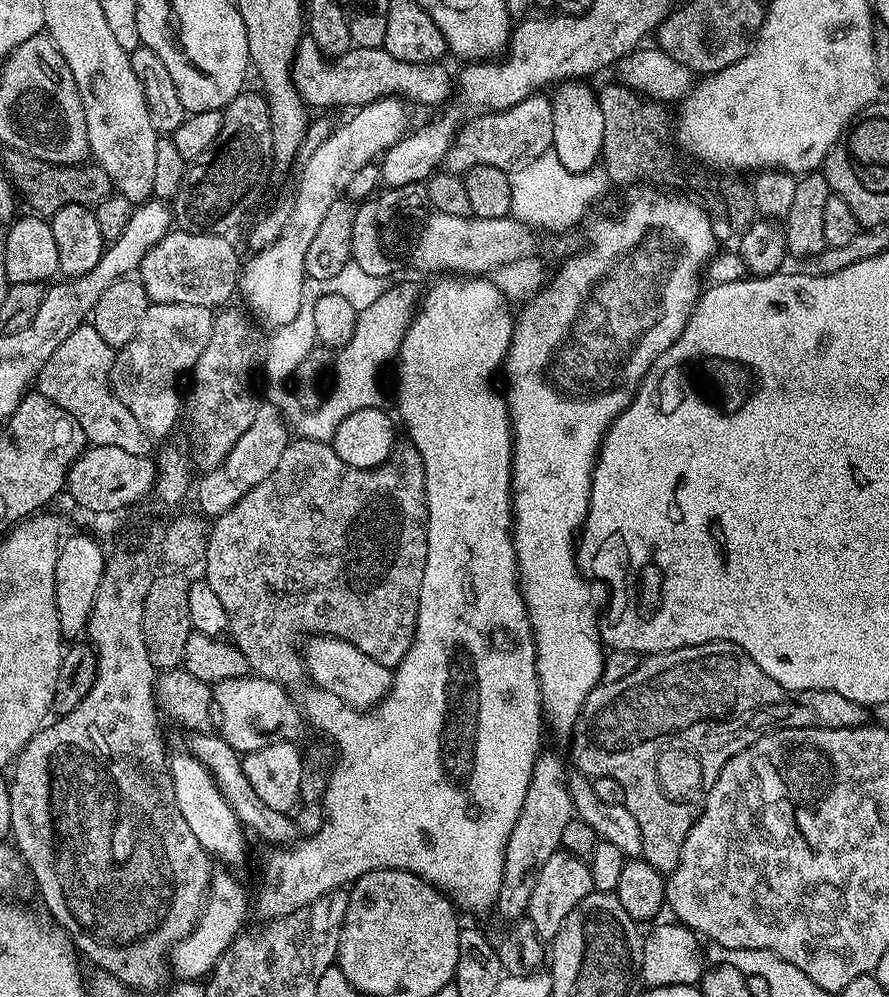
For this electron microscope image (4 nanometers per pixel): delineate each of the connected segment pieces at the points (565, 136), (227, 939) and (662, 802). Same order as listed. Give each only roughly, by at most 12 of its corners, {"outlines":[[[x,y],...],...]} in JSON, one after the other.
{"outlines":[[[588,82],[551,93],[551,151],[571,172],[597,167],[606,122]],[[228,872],[212,877],[194,930],[170,953],[177,981],[203,981],[250,916]],[[715,640],[588,695],[570,739],[678,868],[730,758],[869,709]]]}

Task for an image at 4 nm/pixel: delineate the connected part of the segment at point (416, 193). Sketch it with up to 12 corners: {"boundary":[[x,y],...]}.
{"boundary":[[423,183],[384,188],[356,208],[351,263],[396,268],[392,235],[429,212]]}

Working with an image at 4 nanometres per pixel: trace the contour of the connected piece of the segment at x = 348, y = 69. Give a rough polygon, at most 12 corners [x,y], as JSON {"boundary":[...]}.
{"boundary":[[310,38],[292,59],[309,109],[355,110],[403,98],[449,103],[443,63],[386,49],[329,58]]}

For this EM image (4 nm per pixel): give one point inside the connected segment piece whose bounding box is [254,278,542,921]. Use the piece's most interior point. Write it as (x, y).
(432, 780)

